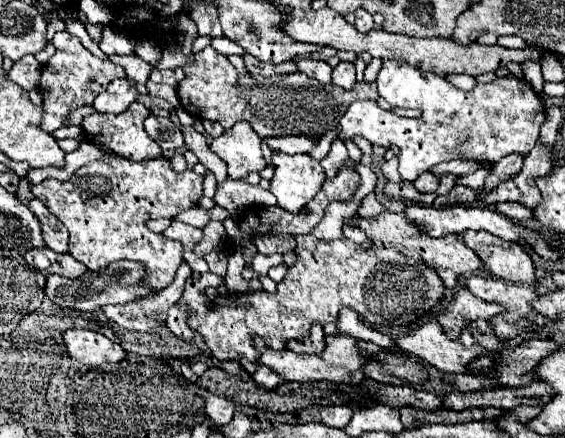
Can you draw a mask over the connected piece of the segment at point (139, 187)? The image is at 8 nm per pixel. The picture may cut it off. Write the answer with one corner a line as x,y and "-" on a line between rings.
117,157
93,161
65,183
45,179
31,185
31,191
67,227
73,259
91,271
101,271
119,259
141,261
147,267
145,281
153,289
165,289
183,263
183,246
179,241
151,233
145,223
155,217
175,219
179,213
195,207
203,197
203,177
189,169
183,173
173,171
167,157
155,157
153,161

